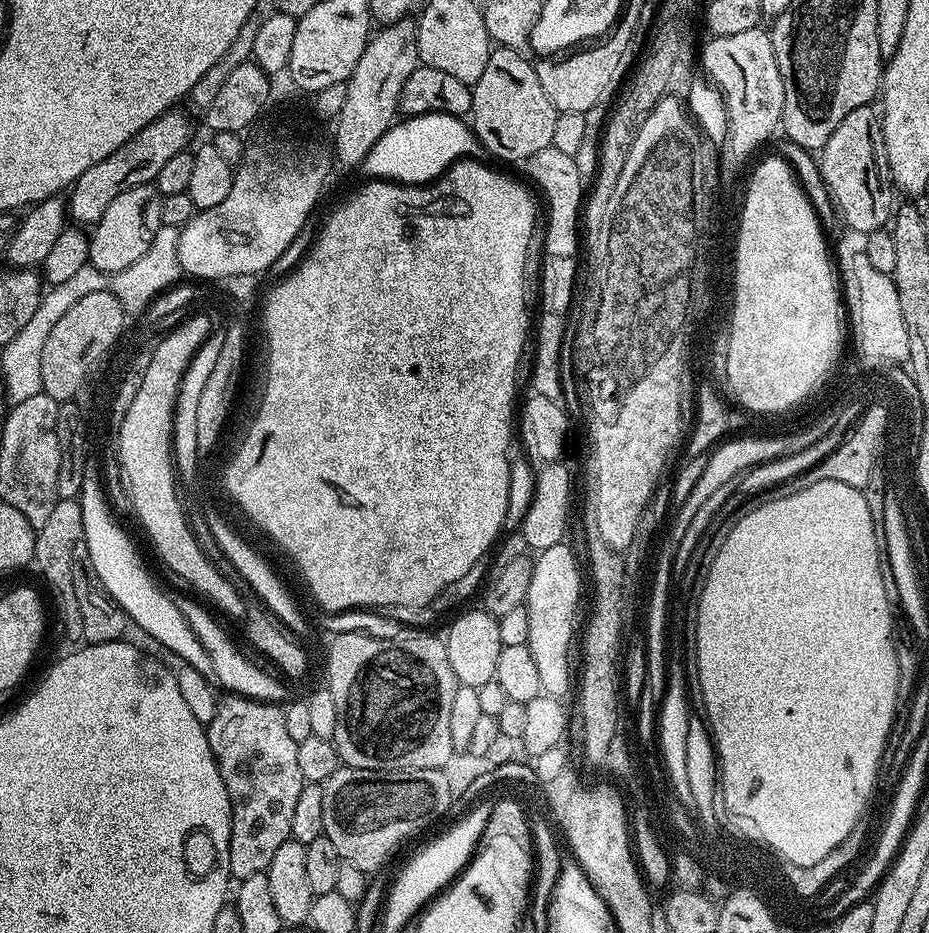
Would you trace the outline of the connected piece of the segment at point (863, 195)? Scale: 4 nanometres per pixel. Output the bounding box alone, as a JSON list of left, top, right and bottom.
[818,106,894,234]

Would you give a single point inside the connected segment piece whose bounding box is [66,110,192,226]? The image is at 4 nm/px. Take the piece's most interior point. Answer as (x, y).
(137, 162)

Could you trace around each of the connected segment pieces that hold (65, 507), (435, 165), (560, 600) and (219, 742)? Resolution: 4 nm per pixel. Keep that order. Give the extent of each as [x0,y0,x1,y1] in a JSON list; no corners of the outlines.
[[34,499,84,642],[363,112,485,184],[526,542,580,698],[206,694,306,882]]

